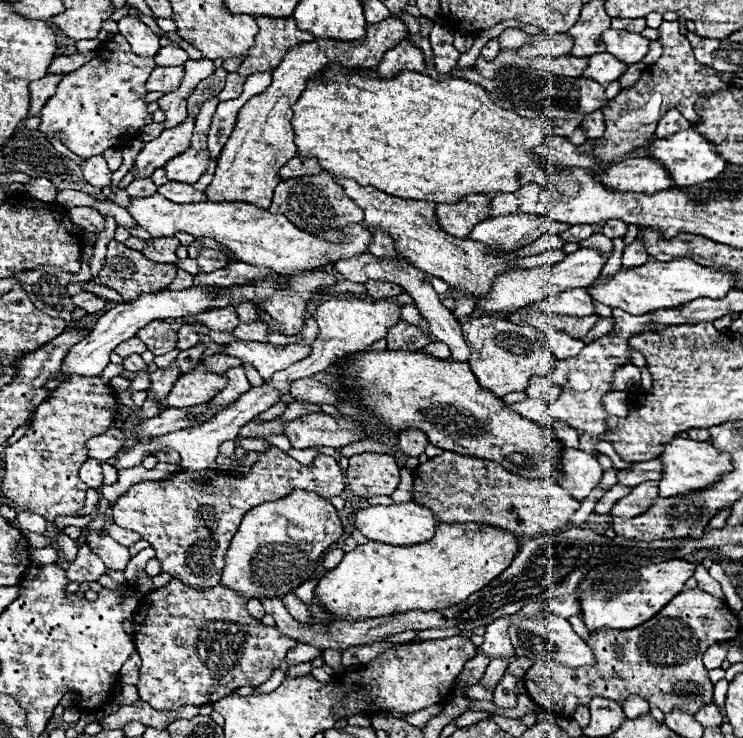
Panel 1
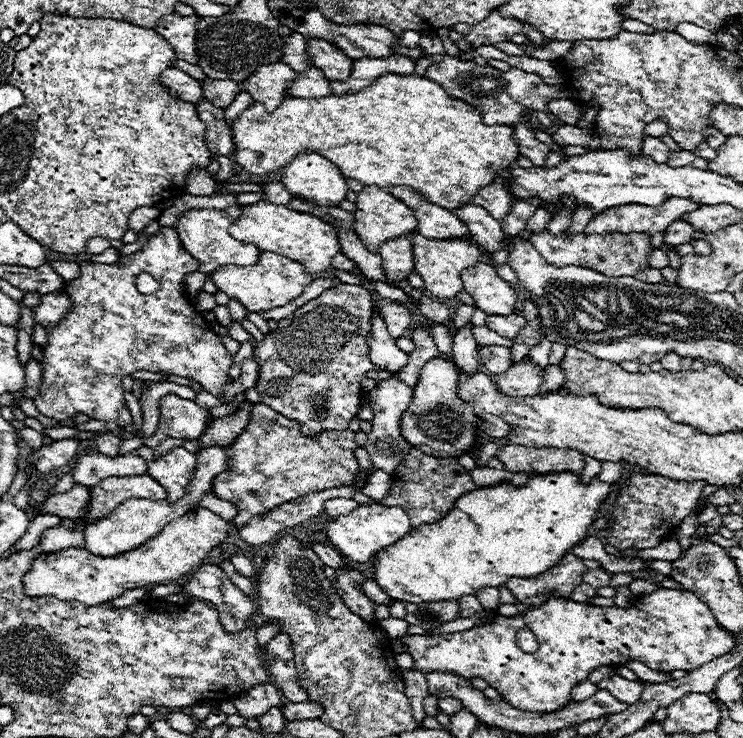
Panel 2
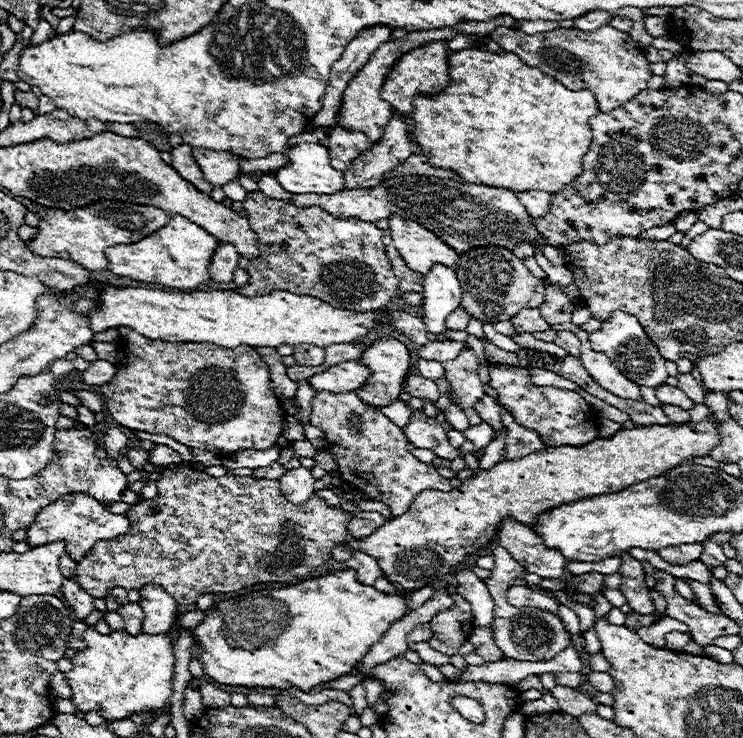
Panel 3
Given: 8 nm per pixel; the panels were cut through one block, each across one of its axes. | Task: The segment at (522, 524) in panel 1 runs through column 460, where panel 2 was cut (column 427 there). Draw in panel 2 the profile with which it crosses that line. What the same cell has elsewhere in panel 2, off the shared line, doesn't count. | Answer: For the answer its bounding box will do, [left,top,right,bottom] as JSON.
[382,448,478,528]

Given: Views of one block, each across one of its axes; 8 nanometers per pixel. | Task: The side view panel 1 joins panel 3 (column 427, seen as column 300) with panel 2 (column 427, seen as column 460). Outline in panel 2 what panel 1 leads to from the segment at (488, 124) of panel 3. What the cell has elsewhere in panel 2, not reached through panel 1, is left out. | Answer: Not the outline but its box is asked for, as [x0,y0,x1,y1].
[232,74,520,210]

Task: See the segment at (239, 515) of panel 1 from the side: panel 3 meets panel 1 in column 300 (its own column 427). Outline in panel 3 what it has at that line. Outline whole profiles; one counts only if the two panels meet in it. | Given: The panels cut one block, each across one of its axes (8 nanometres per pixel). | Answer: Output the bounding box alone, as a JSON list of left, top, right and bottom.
[310,392,452,516]

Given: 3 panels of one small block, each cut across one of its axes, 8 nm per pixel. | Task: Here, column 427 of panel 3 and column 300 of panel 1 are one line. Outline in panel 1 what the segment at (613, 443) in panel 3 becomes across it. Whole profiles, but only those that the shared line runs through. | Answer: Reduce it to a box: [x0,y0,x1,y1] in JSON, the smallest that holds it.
[220,490,342,598]

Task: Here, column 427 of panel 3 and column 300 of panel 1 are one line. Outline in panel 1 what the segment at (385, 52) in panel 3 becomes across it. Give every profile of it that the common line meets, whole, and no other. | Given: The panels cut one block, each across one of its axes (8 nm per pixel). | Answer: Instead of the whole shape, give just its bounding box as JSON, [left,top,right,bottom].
[238,18,314,78]

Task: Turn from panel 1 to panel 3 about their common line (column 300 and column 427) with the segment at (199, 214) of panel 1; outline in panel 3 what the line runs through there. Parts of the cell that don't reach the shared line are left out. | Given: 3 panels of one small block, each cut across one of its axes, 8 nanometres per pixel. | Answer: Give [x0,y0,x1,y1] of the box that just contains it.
[390,214,458,274]

